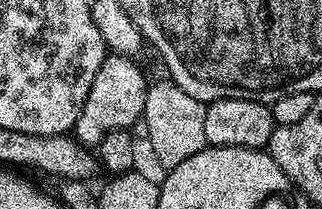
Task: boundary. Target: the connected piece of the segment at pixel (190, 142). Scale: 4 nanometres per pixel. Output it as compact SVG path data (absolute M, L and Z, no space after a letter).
M153 80L148 86L142 126L148 132L148 145L161 165L161 170L167 171L178 167L182 159L190 159L198 151L208 145L206 139L206 111L208 105L203 101L186 95L186 91L172 84L171 80Z

